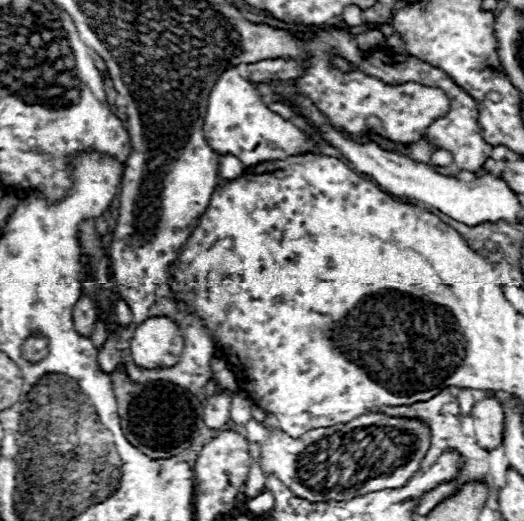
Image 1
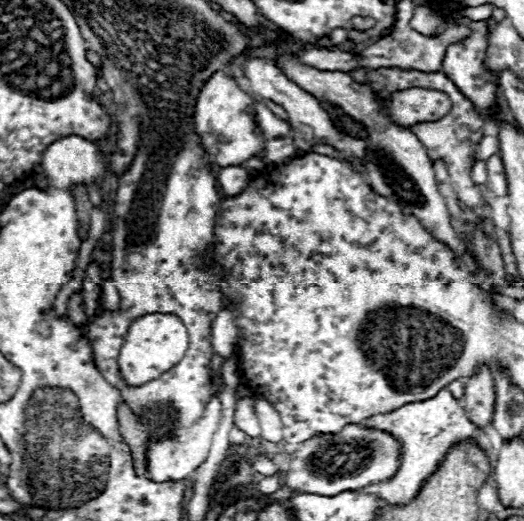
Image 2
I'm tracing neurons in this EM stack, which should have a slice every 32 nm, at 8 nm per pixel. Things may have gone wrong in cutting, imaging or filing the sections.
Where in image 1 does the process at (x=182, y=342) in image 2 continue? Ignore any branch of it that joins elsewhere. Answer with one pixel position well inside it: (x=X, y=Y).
(x=159, y=342)

